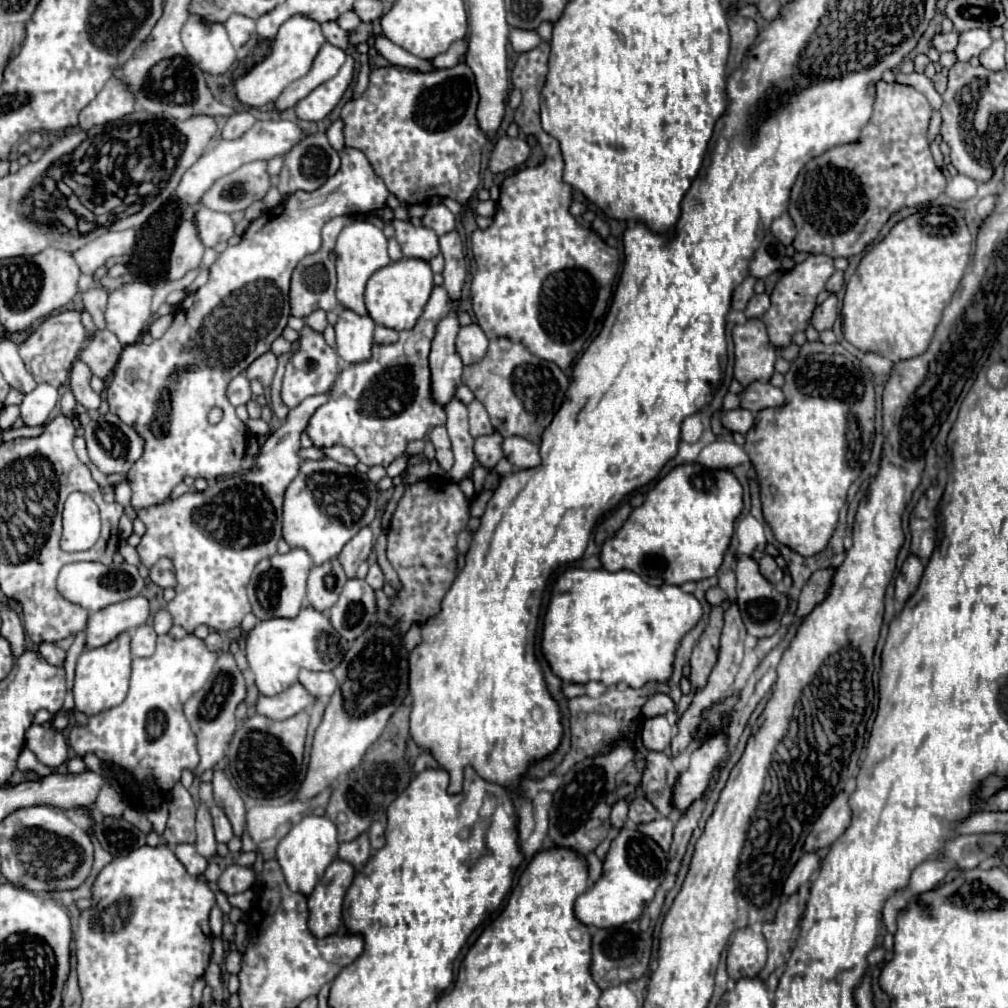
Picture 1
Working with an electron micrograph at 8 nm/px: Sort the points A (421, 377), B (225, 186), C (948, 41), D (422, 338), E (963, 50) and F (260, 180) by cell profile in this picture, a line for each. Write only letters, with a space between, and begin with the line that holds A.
A D
B F
C
E

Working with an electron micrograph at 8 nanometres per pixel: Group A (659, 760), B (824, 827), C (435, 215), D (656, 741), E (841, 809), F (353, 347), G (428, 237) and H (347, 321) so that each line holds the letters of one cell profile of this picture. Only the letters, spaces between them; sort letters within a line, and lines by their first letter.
A
B E
C
D
F H
G

